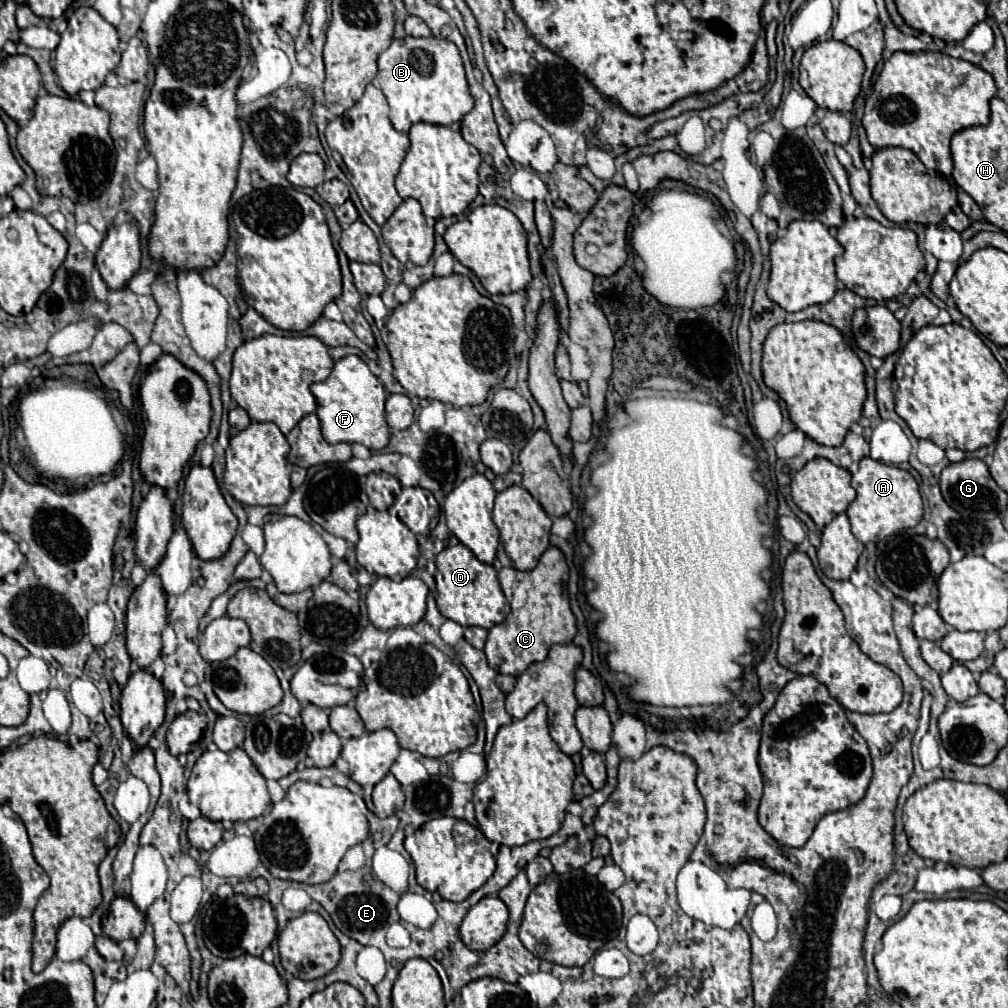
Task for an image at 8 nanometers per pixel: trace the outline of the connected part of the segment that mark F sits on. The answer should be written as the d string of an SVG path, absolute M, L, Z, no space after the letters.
M355 354L335 362L327 380L311 386L317 400L317 416L321 420L323 438L329 444L361 442L371 450L381 450L389 442L389 426L385 422L387 392L369 366Z

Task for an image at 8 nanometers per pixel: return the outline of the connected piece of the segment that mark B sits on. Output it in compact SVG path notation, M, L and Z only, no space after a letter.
M407 36L403 40L393 40L391 46L379 54L377 64L377 84L389 102L391 124L403 134L407 134L417 122L455 126L473 108L473 96L469 94L459 50L449 40L439 40L433 36Z

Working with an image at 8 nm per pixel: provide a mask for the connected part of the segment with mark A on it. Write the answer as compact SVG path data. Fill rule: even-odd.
M861 458L861 462L853 466L851 486L855 488L857 498L847 508L847 516L853 526L853 536L863 544L879 542L891 534L897 534L899 530L913 528L923 518L923 500L919 486L907 470L887 466L873 458Z

